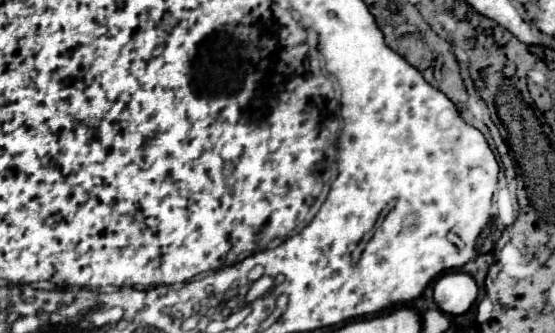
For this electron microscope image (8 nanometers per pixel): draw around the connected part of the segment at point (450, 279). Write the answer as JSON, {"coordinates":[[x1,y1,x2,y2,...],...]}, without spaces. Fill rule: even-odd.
{"coordinates":[[446,273,434,283,434,301,452,317,466,313,476,301,476,295,478,287,468,273]]}

